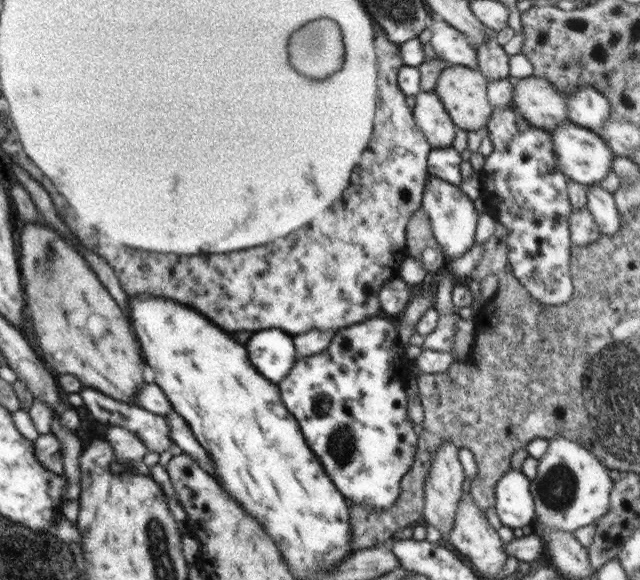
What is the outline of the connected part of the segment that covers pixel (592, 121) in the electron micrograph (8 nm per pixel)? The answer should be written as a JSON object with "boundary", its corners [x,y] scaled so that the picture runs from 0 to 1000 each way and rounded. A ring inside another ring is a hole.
{"boundary":[[[913,147],[884,167],[886,203],[903,217],[934,228],[955,200],[948,167],[922,147]]]}

